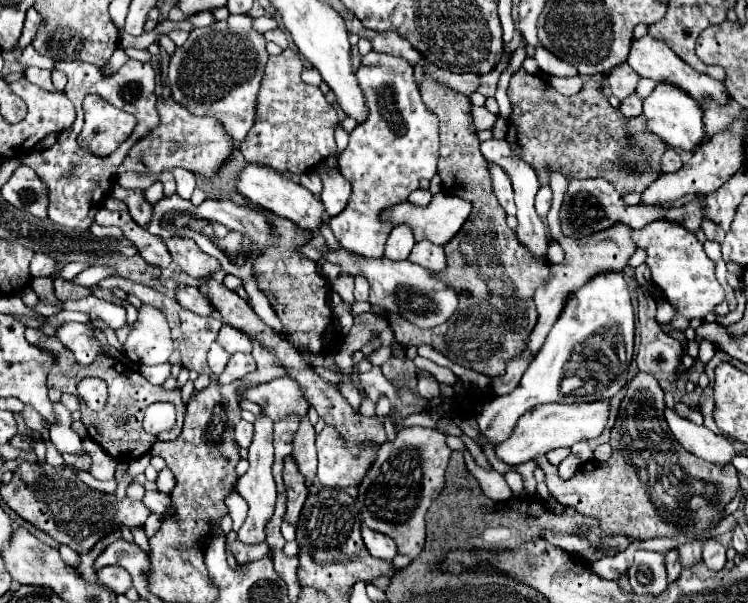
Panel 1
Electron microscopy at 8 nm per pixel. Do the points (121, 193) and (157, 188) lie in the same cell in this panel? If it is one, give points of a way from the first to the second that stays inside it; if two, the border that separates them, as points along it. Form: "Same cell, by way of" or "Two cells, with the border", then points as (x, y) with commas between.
Two cells, with the border (142, 191), (145, 201), (154, 206)

